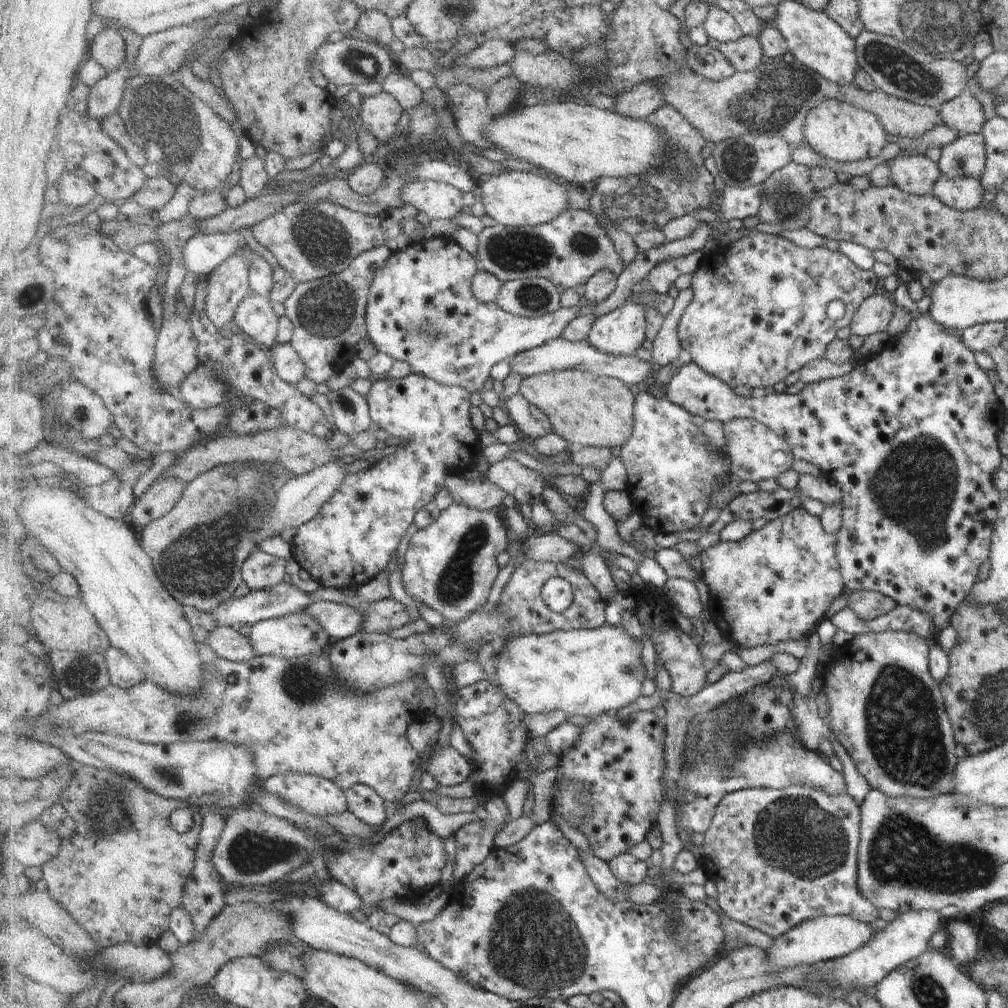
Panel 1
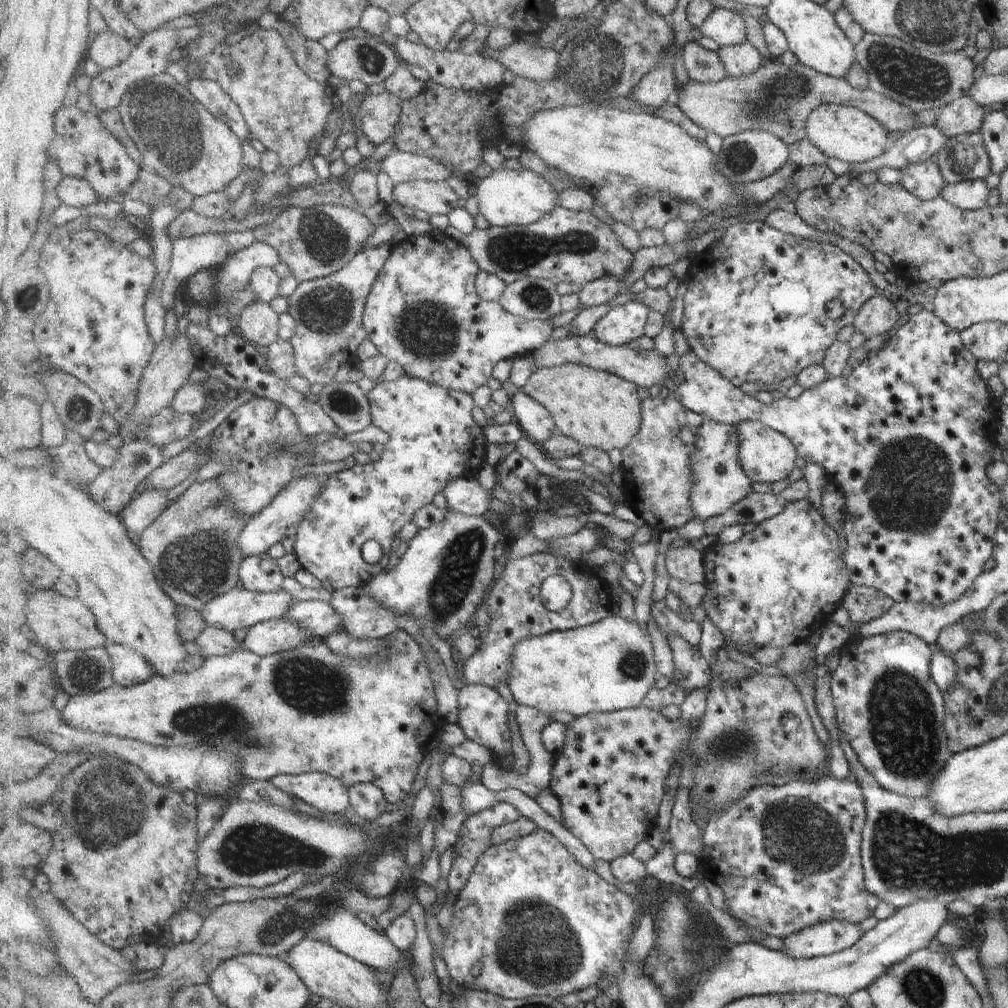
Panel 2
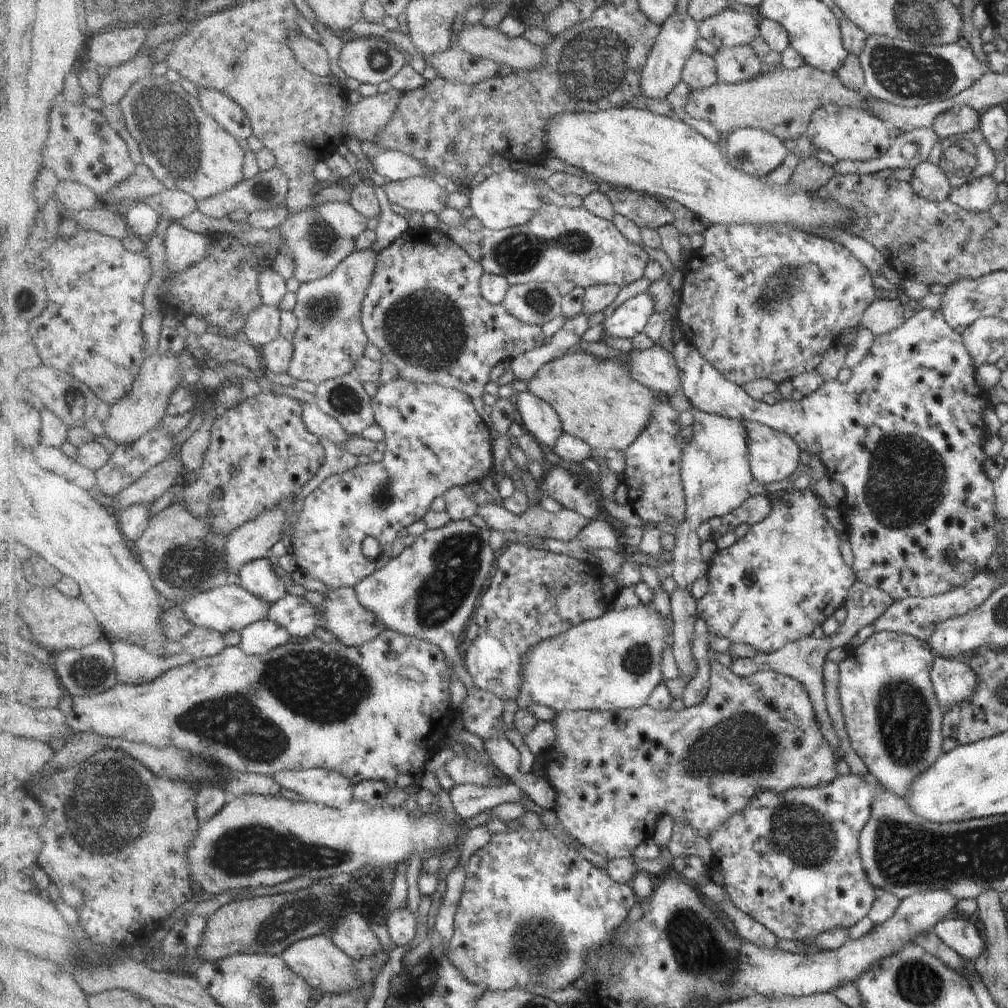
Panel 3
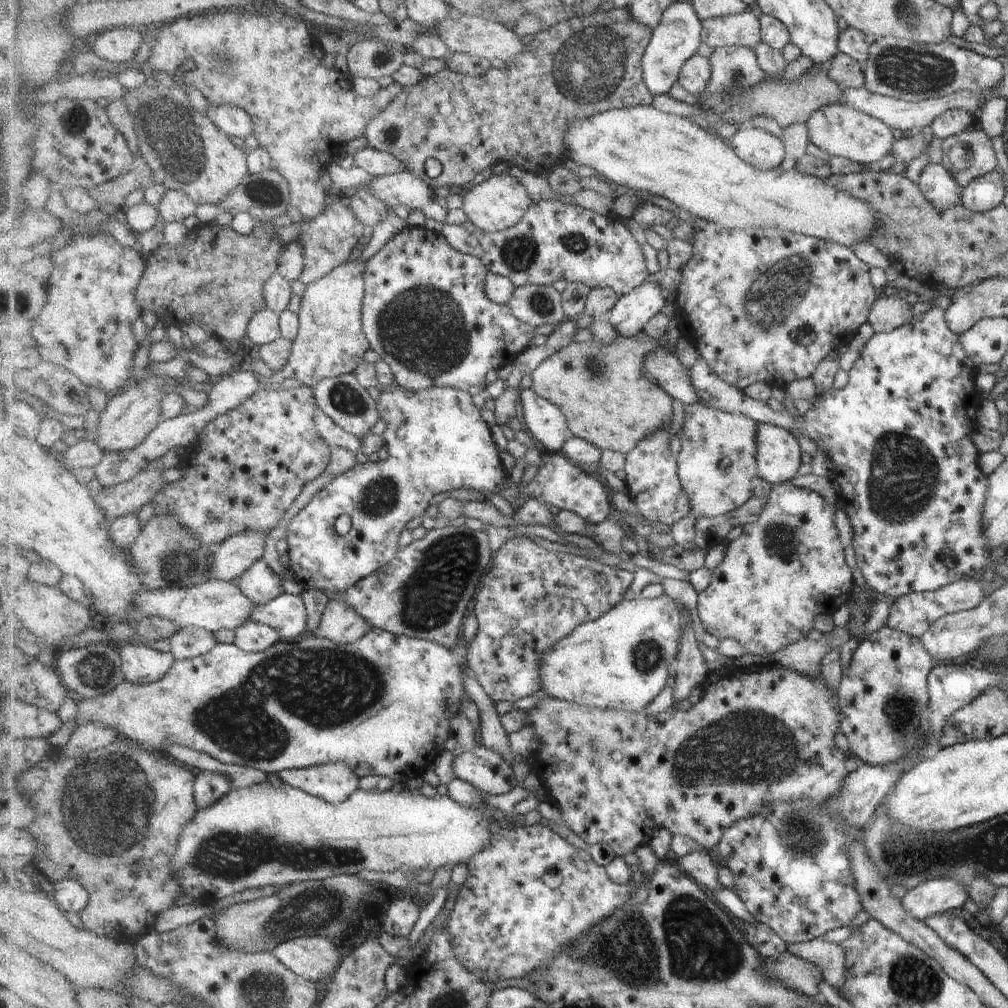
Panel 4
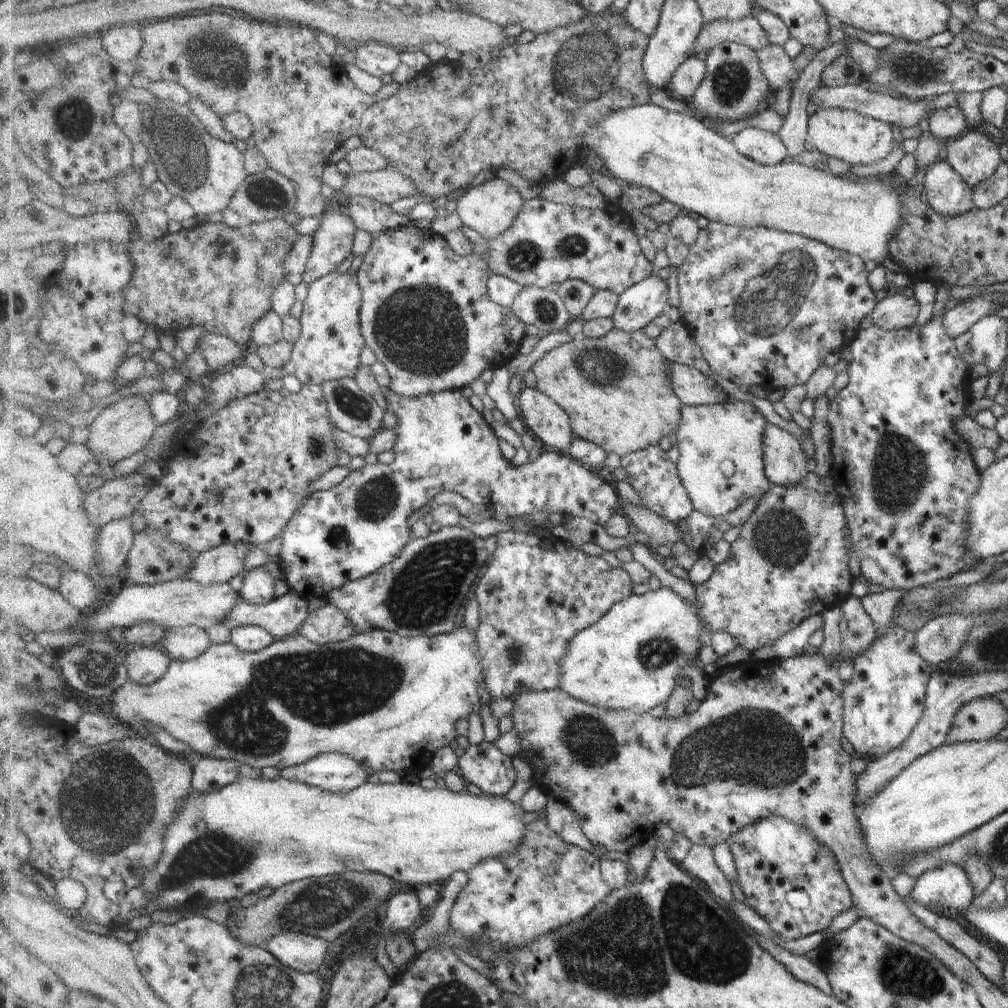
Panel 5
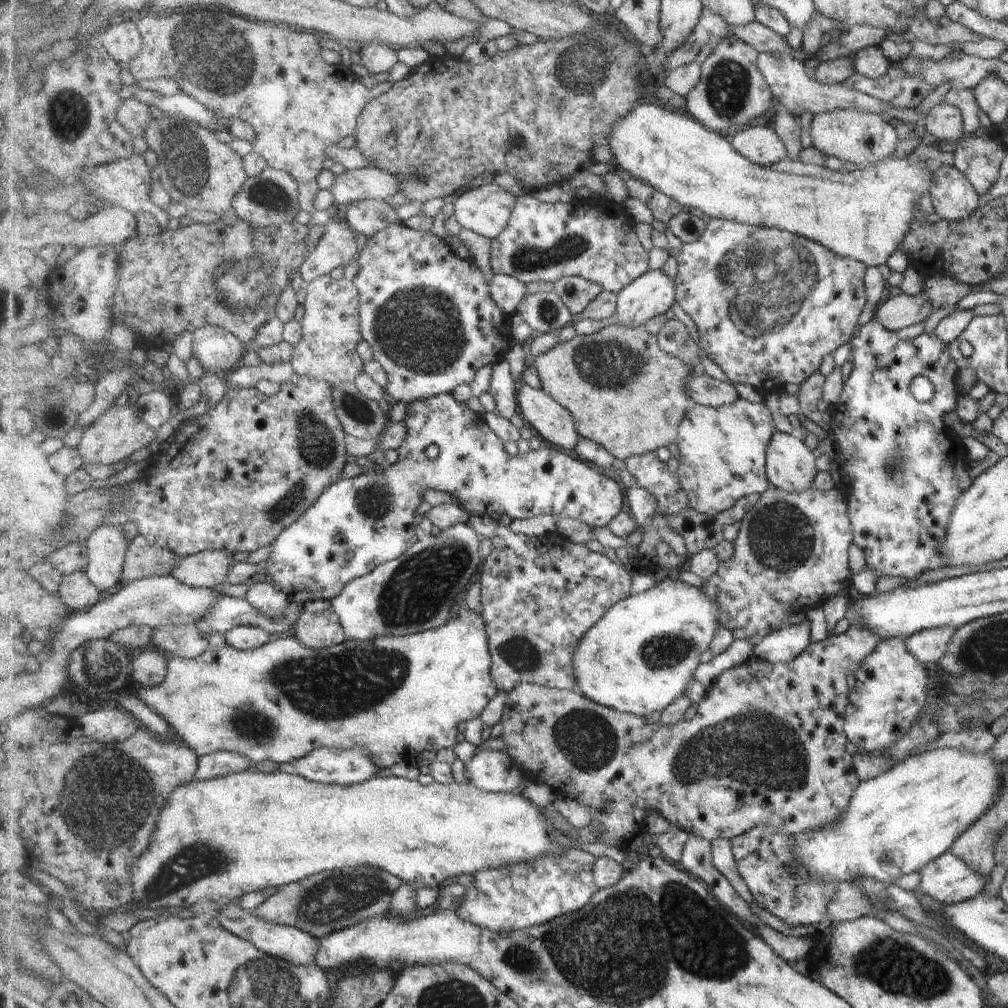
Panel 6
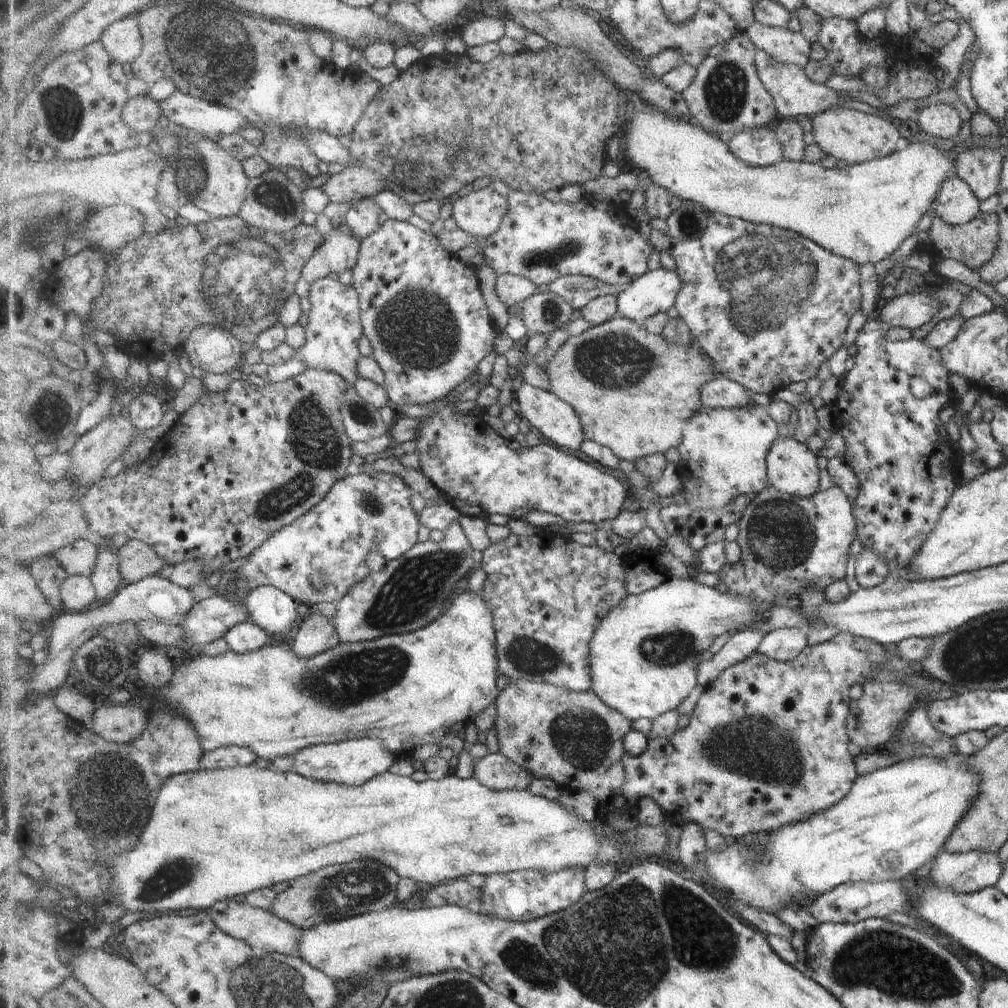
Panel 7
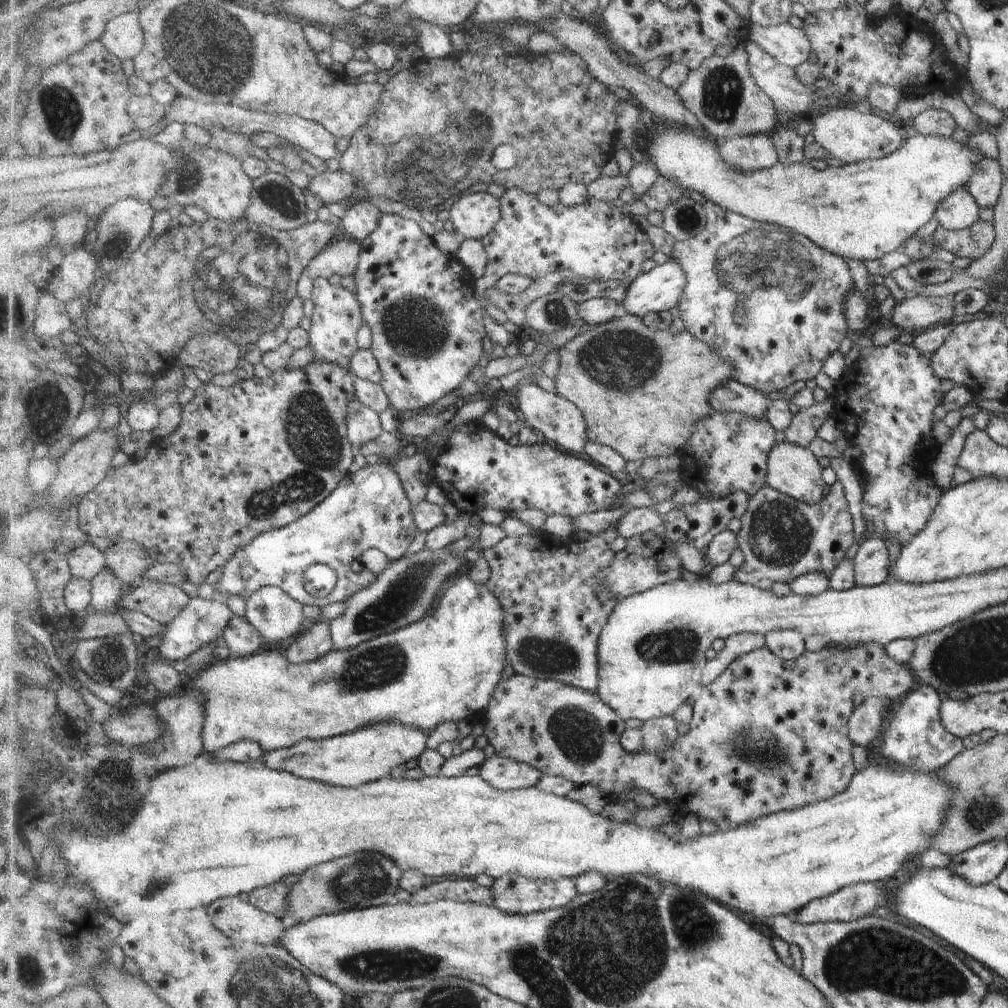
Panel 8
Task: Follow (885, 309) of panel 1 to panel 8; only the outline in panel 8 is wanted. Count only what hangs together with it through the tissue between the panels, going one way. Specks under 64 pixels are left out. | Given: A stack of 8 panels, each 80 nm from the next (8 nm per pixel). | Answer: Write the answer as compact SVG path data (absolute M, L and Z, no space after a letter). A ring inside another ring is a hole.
M907 295L901 302L892 307L888 323L901 328L903 332L921 330L927 326L940 325L956 321L952 307L952 298L926 297L921 295Z

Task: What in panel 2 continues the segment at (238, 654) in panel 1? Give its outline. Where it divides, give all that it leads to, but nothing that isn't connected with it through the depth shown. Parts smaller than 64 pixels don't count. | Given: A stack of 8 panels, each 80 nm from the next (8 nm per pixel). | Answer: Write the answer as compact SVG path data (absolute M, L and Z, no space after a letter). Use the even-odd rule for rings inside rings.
M207 627L195 641L203 656L227 656L234 652L245 650L242 642L237 642L233 632L221 627Z

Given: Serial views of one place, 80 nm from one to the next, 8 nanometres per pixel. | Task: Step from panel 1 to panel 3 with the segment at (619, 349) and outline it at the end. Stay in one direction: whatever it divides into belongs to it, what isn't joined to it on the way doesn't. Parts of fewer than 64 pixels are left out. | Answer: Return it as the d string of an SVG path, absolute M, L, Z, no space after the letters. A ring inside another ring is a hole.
M650 294L635 295L620 302L611 316L602 322L604 334L611 338L633 340L637 334L644 332L655 311L655 301Z

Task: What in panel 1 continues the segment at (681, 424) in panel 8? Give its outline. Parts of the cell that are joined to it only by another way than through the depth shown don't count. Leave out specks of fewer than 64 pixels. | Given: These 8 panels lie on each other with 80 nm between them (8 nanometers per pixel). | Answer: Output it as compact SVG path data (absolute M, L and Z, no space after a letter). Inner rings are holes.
M551 371L525 377L520 386L520 394L543 410L552 421L554 432L575 447L622 447L633 434L636 396L629 390L629 385L617 377L602 377L583 371Z

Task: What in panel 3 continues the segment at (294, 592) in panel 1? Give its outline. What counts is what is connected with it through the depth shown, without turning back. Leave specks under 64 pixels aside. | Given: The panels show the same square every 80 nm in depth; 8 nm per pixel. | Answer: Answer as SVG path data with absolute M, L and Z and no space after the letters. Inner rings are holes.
M225 585L216 589L196 595L184 603L173 603L172 608L179 605L185 614L196 624L197 627L205 627L225 632L233 632L233 630L243 630L250 624L264 621L268 618L272 603L268 603L255 596L252 592L245 590L240 585Z

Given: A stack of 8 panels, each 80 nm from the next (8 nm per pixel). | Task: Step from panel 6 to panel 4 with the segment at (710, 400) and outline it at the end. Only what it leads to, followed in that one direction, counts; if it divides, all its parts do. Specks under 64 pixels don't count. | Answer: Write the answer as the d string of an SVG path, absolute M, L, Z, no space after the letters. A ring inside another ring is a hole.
M657 345L644 360L644 375L648 377L649 382L655 381L669 396L685 406L694 405L698 400L696 388L693 388L679 356L665 347Z

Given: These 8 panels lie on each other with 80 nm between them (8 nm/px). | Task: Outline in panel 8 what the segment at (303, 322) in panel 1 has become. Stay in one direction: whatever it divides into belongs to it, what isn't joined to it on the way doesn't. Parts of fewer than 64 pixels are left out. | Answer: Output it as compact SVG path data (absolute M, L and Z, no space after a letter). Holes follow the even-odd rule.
M323 277L314 278L313 296L309 298L312 305L311 326L308 330L312 351L312 362L329 361L343 365L351 374L350 360L360 349L358 344L358 332L364 325L364 316L360 301L355 292L347 290L340 284L331 284Z

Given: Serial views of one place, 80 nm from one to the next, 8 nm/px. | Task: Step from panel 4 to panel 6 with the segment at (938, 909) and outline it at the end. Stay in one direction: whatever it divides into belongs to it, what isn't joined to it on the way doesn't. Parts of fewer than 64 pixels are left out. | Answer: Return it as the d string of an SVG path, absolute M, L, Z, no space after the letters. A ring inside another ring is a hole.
M949 852L924 864L918 873L919 892L940 905L971 900L989 881L989 876L982 877Z

